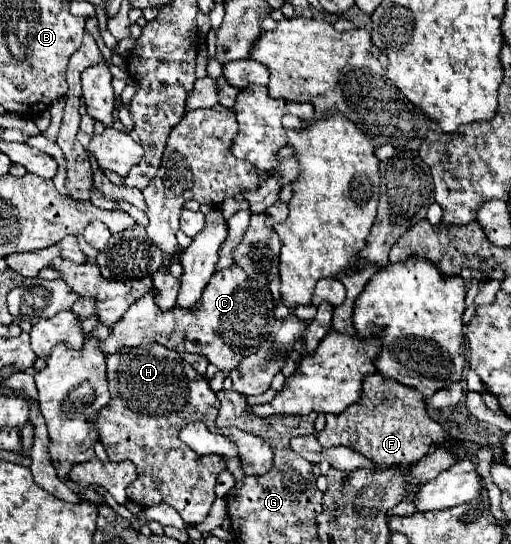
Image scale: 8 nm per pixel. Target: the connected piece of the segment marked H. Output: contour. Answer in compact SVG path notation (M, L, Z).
M160 344L124 348L118 354L106 356L106 364L108 364L108 386L112 398L100 410L100 418L96 418L96 426L100 430L100 442L104 444L110 460L130 460L140 470L138 478L128 486L126 492L128 498L138 502L144 508L154 506L158 502L166 502L178 510L178 514L186 524L194 526L202 522L208 516L212 502L216 500L214 494L216 478L222 470L226 470L226 464L220 456L198 456L194 450L184 446L178 434L192 420L204 422L206 428L214 434L224 434L222 428L216 426L216 414L220 408L216 394L210 390L204 376L200 376L188 362L184 362L180 354Z

